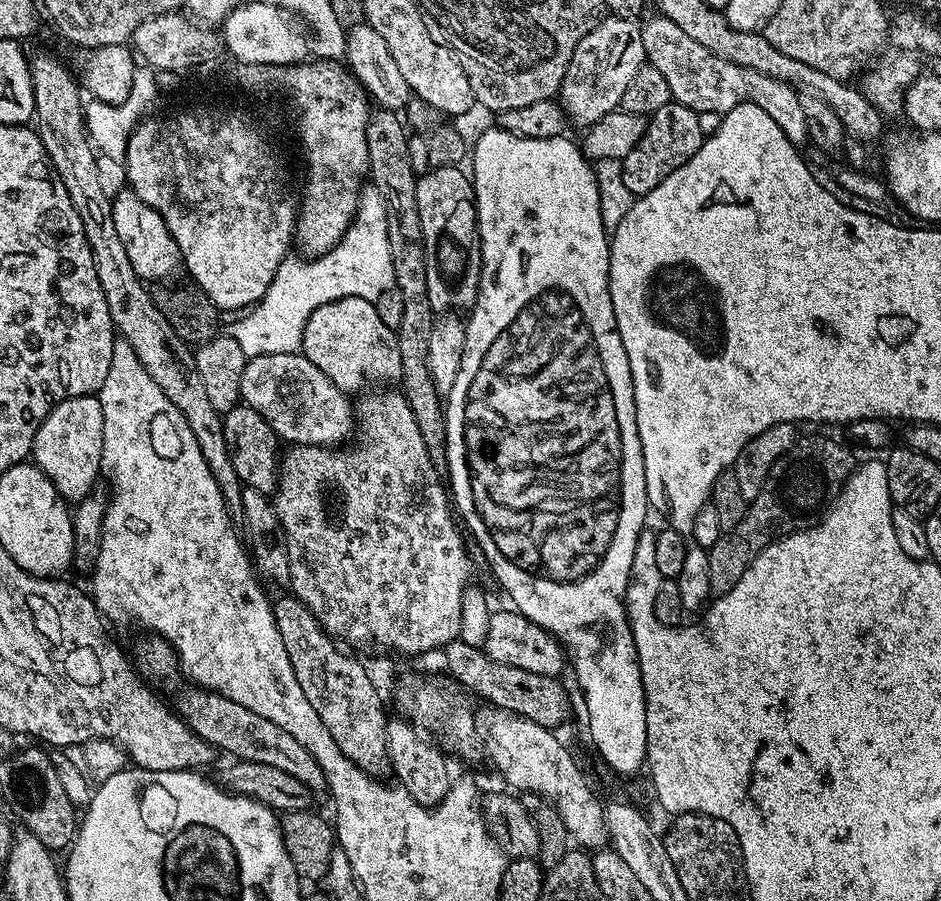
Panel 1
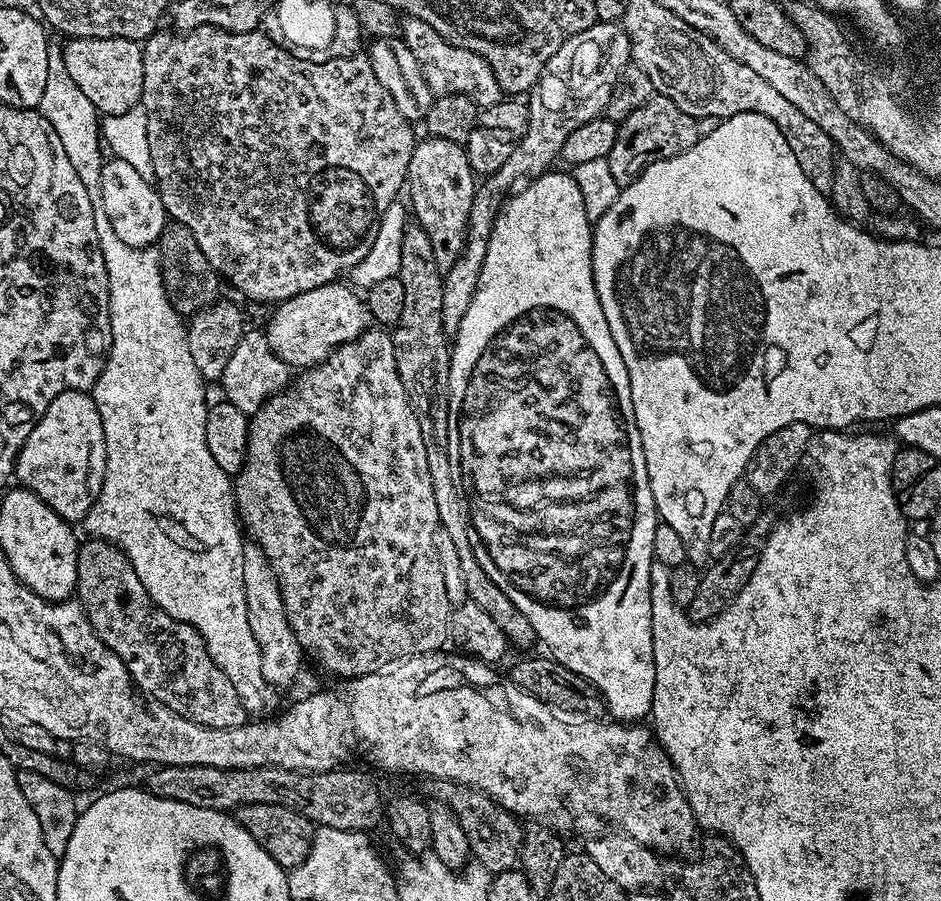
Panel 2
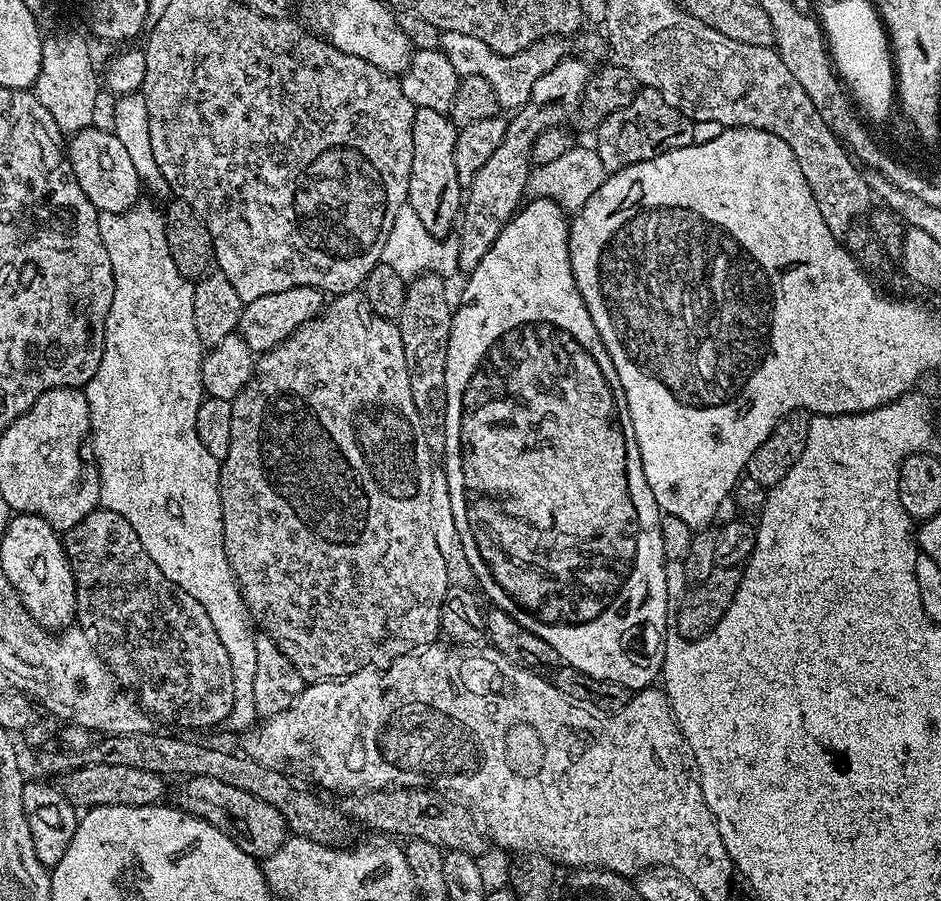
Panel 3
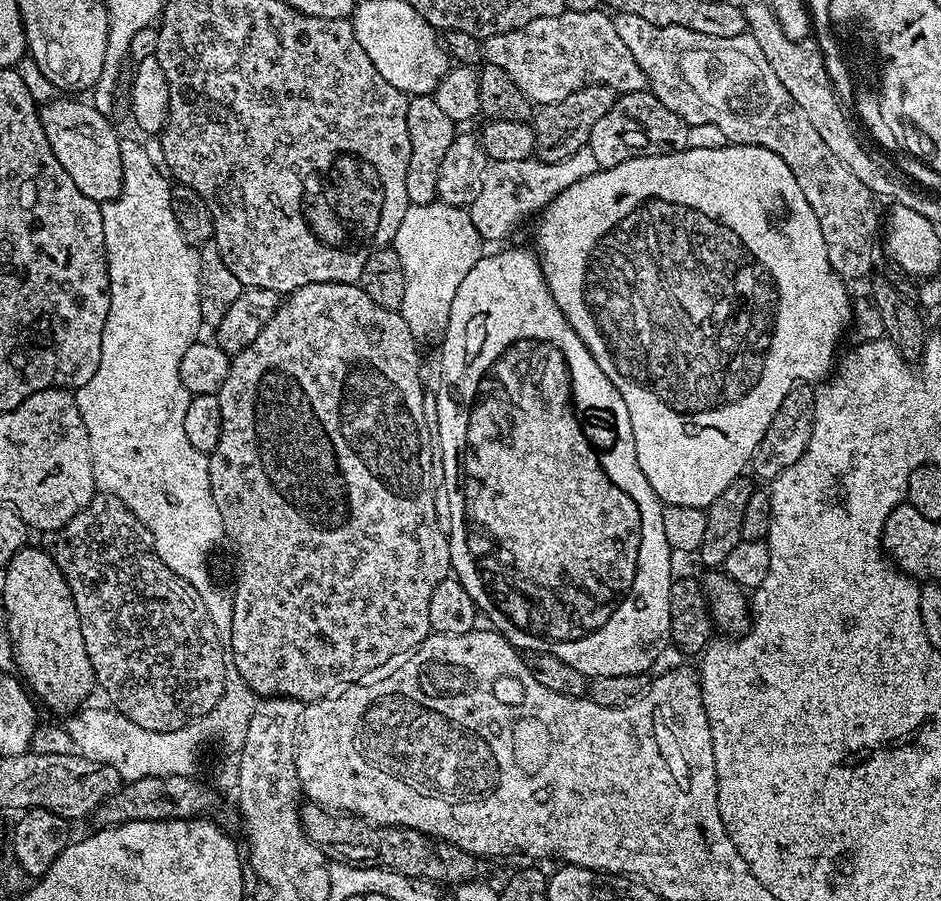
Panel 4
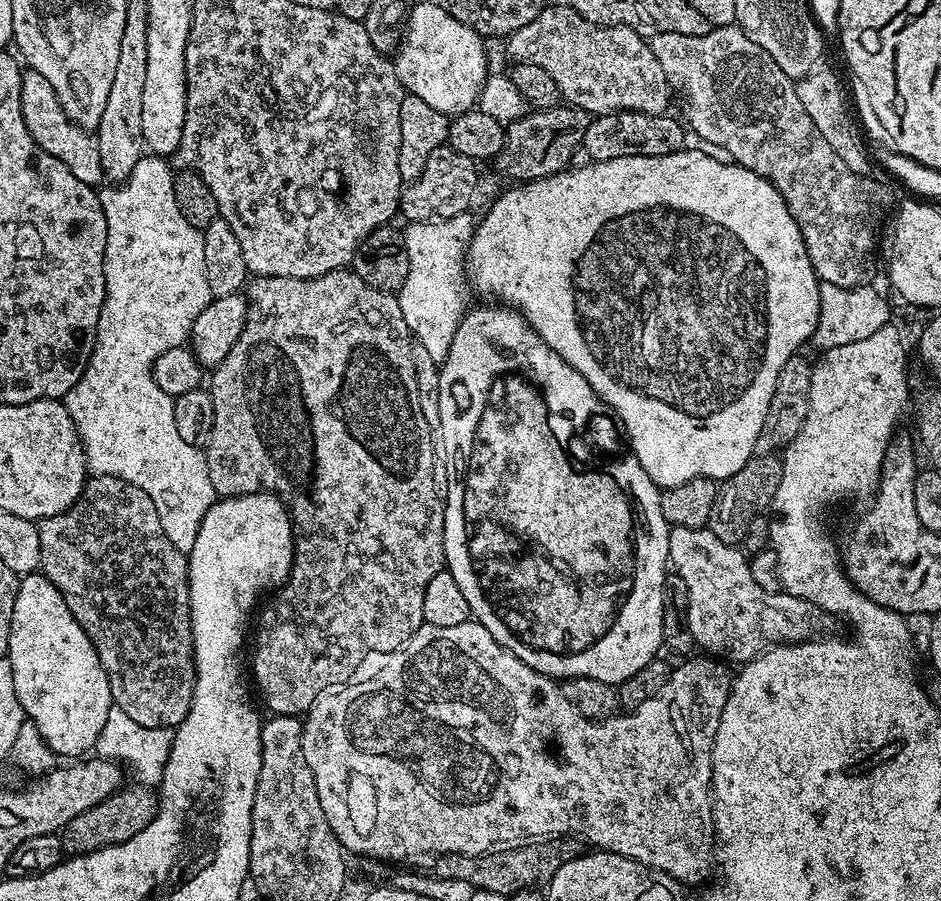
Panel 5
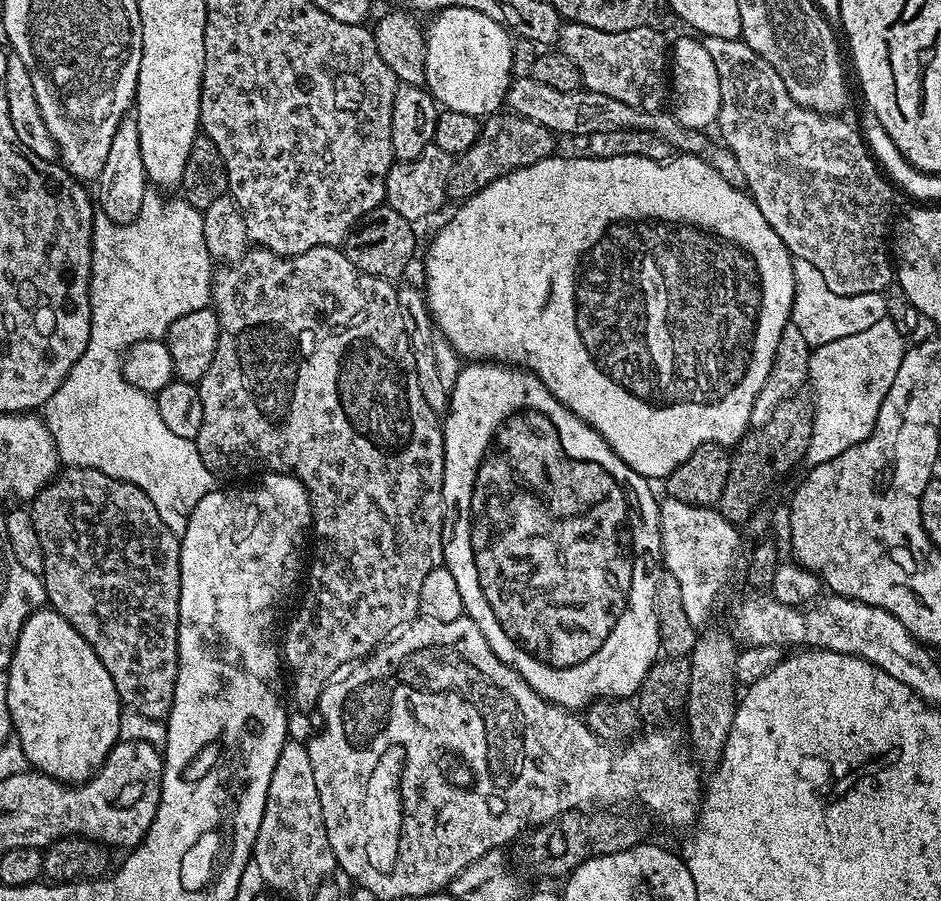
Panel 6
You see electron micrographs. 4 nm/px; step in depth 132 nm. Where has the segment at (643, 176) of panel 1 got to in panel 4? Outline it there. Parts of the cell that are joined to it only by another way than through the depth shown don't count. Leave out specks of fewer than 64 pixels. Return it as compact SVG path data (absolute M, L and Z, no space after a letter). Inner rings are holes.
M651 90L625 92L617 95L614 106L598 118L594 130L590 130L587 148L594 150L598 166L613 168L635 156L665 156L671 152L683 152L688 147L687 132L689 124L674 110L662 106L662 102Z

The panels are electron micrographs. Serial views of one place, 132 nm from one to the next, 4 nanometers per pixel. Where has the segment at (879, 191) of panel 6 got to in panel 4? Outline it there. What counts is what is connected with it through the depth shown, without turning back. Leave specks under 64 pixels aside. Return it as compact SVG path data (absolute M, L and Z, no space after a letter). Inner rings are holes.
M616 12L614 19L618 38L626 42L630 54L634 54L634 62L642 66L648 79L648 88L662 102L674 110L686 123L691 125L709 123L718 126L726 134L729 144L749 144L762 146L766 150L774 150L790 170L794 170L796 184L802 190L804 200L810 202L812 216L818 218L818 226L822 226L822 234L826 238L826 258L830 258L830 266L846 282L860 280L872 268L872 247L878 244L878 229L882 224L882 216L876 213L877 197L872 195L838 158L826 147L826 142L814 130L810 118L802 111L802 106L790 98L790 90L778 82L778 74L770 67L770 62L762 55L758 42L750 34L734 38L714 38L710 34L698 34L685 28L659 28L646 18L638 18L636 14Z

